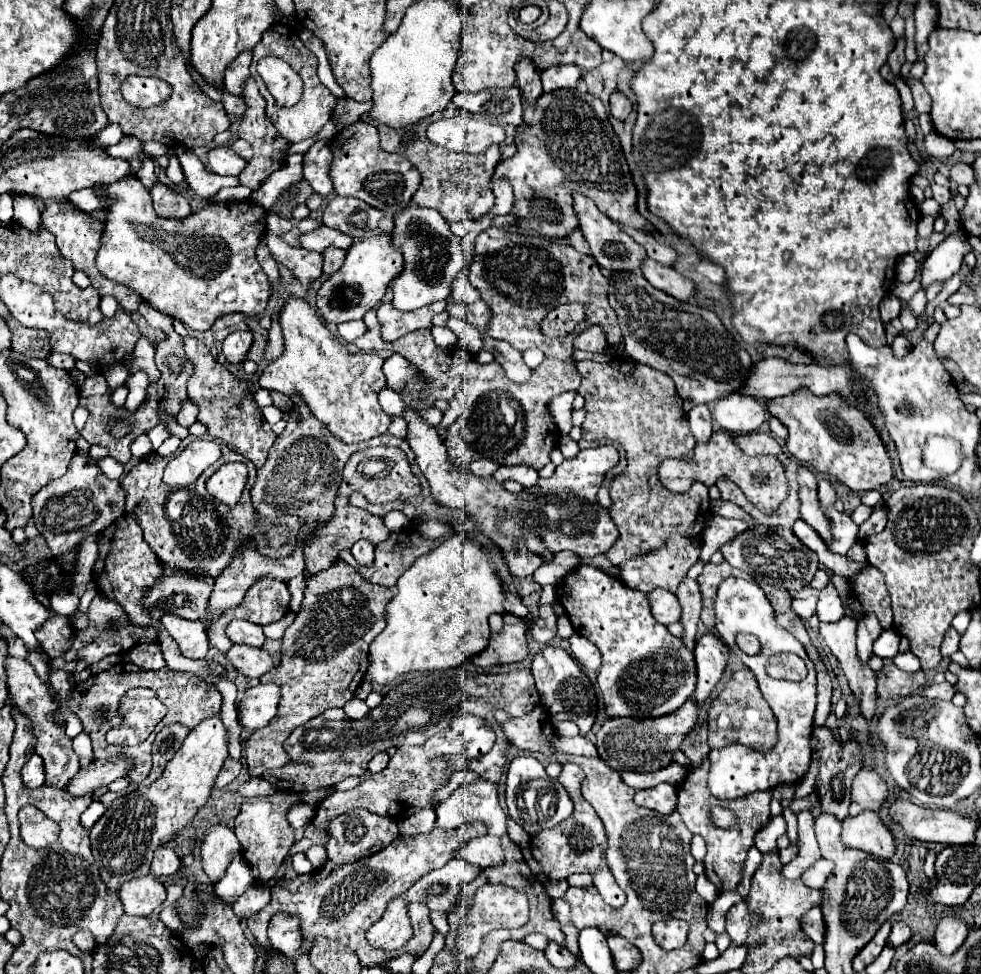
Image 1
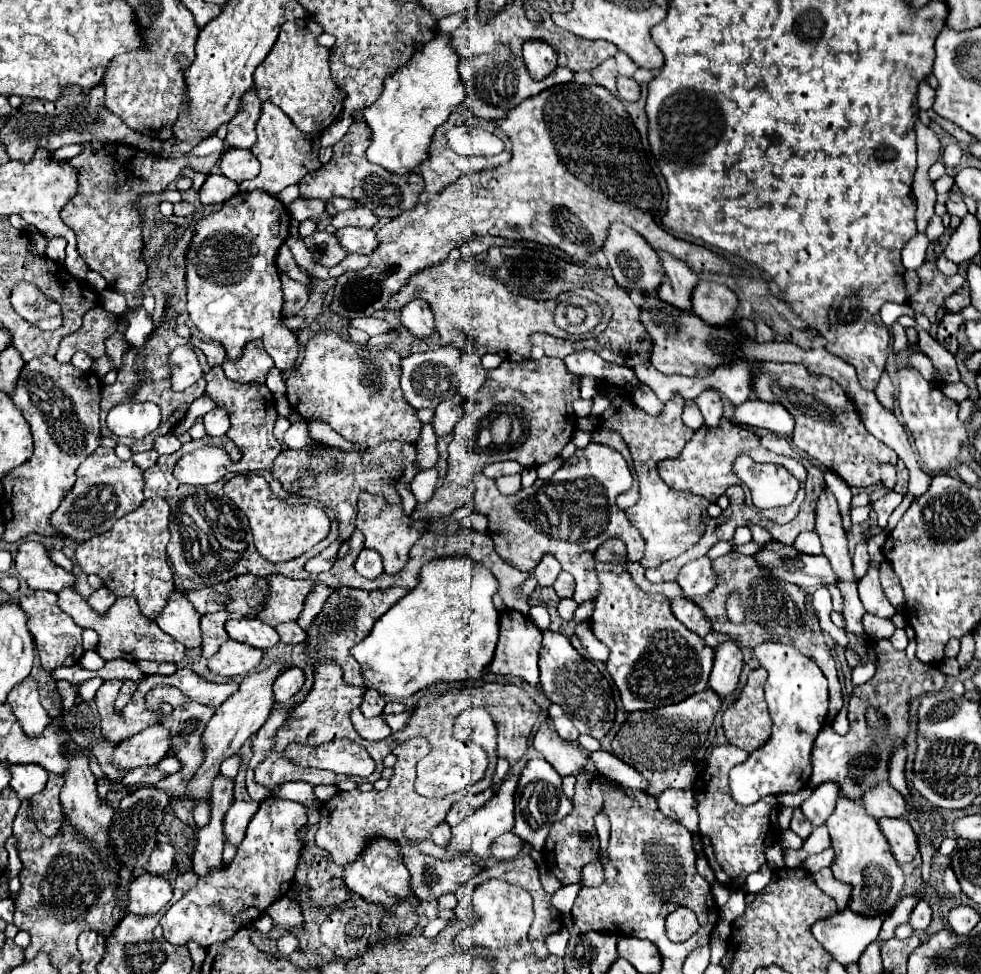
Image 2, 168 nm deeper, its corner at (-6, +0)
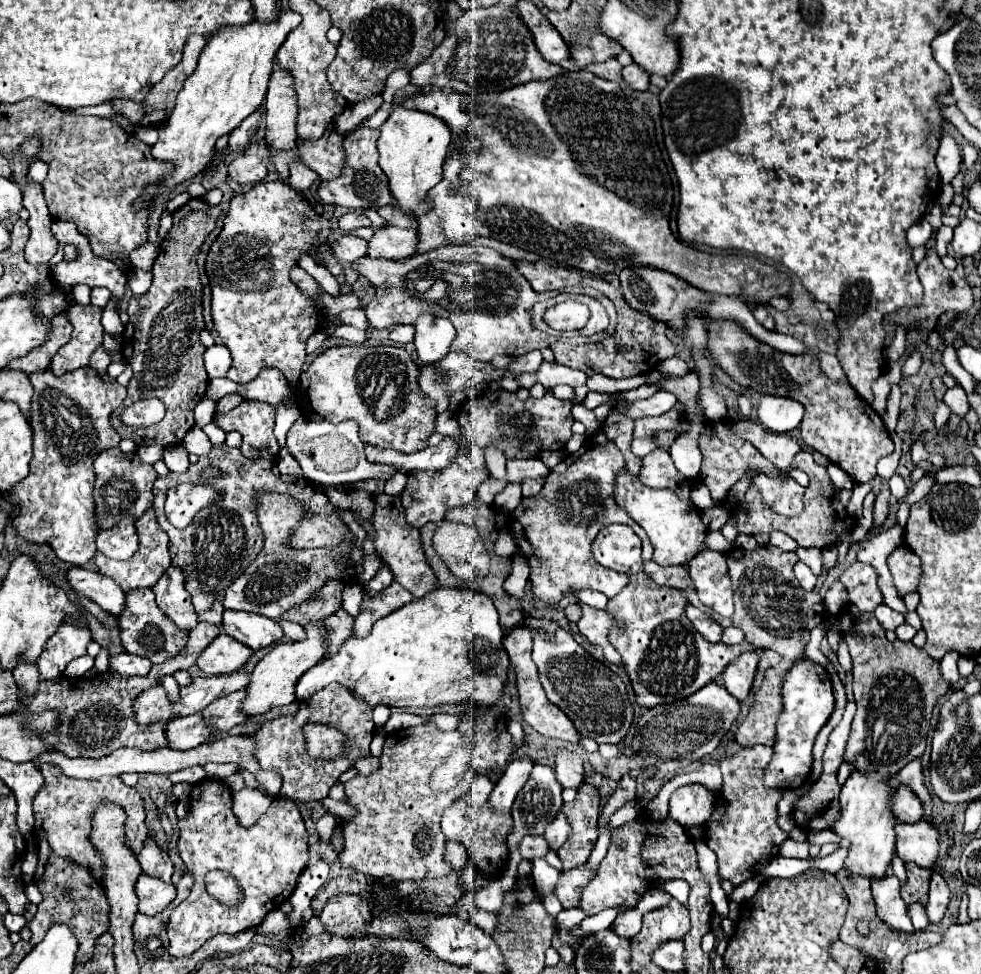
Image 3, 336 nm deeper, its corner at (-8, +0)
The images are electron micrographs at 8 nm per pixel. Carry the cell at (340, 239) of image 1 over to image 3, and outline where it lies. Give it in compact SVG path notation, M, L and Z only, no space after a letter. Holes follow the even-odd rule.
M384 226L376 230L372 240L368 242L368 256L400 260L414 256L416 246L418 246L418 232L414 228L404 230L396 226Z

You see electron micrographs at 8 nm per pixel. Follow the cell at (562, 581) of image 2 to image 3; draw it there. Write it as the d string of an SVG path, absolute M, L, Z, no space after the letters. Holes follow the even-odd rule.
M580 604L580 606L582 606L582 618L578 622L580 634L586 640L590 640L592 644L600 646L604 650L604 658L610 664L622 666L622 658L620 658L618 650L608 640L610 628L618 628L620 622L612 614L608 614L606 610L596 610L596 608L590 608L590 606L584 606L584 604Z

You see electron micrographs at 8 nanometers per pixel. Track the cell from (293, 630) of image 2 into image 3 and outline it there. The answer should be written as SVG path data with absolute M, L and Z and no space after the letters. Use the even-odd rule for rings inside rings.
M282 620L282 622L280 622L280 626L282 626L284 636L286 636L288 640L302 640L302 638L306 638L304 628L302 628L298 622L288 622L288 620Z

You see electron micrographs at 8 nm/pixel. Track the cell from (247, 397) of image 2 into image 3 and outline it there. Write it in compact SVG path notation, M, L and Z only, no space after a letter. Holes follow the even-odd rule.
M244 400L234 410L218 414L214 418L214 424L218 424L224 432L236 430L242 434L242 454L246 458L274 460L278 456L278 442L272 432L274 418L276 418L274 406Z

